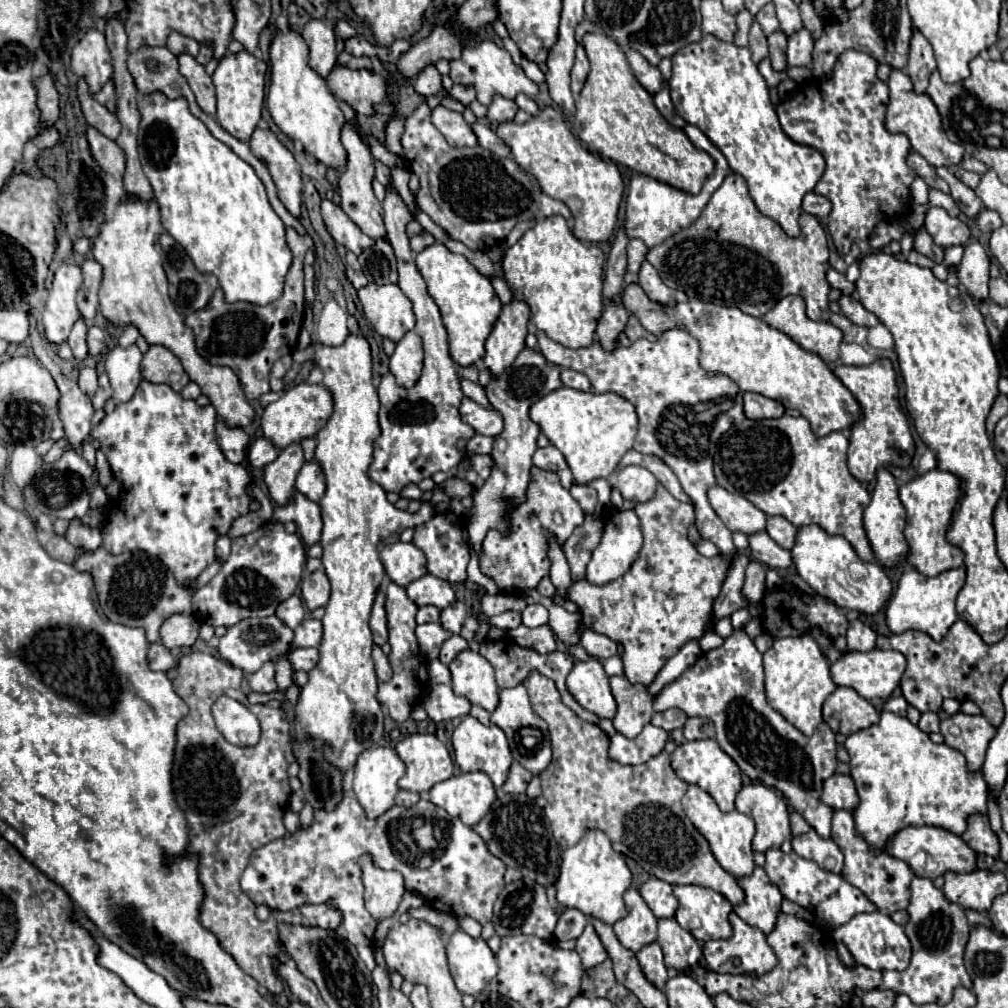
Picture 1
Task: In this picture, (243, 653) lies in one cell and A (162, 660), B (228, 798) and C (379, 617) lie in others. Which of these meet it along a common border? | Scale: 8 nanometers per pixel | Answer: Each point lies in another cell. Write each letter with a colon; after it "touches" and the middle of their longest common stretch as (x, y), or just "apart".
A: apart
B: touches (230, 663)
C: apart

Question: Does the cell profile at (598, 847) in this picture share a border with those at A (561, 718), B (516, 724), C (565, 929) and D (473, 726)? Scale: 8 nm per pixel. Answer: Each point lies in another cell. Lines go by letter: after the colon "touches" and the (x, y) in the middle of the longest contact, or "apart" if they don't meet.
A: touches (604, 834)
B: apart
C: touches (579, 909)
D: apart

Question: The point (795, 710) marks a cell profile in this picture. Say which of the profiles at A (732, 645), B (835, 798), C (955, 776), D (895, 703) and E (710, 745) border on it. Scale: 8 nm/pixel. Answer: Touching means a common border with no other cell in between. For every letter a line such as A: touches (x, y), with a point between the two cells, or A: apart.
A: touches (779, 712)
B: apart
C: apart
D: apart
E: apart

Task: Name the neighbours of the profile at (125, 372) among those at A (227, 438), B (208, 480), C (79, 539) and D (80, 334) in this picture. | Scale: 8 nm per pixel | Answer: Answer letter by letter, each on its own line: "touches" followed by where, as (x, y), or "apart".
A: apart
B: touches (132, 395)
C: apart
D: apart

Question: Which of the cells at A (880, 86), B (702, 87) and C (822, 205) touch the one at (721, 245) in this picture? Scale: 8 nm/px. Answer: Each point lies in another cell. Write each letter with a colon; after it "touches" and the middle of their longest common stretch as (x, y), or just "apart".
A: touches (827, 231)
B: touches (765, 214)
C: touches (812, 214)

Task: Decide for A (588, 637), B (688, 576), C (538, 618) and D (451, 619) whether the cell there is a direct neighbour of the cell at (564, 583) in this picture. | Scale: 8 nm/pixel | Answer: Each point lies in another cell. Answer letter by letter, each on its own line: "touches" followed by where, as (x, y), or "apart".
A: apart
B: touches (568, 589)
C: apart
D: apart

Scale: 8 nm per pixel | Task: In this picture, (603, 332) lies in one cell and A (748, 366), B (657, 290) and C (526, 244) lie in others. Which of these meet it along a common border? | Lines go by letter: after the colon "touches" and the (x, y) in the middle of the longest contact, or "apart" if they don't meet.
A: touches (624, 306)
B: apart
C: touches (597, 321)

